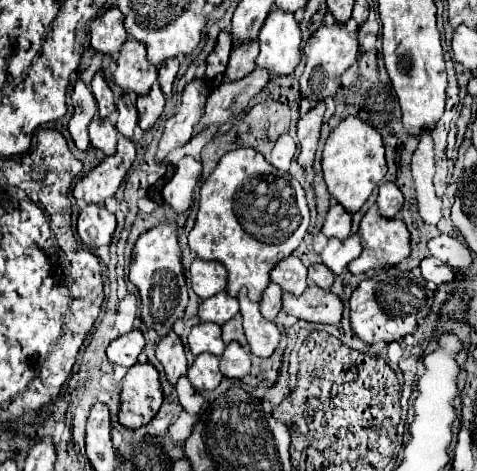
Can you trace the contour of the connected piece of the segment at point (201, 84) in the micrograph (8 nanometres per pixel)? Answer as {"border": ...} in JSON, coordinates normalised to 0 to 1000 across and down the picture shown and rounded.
{"border":[[[407,170],[386,187],[382,221],[373,238],[361,251],[352,251],[344,263],[344,280],[340,280],[340,293],[331,301],[331,318],[323,331],[327,344],[344,344],[356,318],[386,310],[403,293],[407,268],[415,263],[428,238],[432,208],[436,208],[436,187],[428,170]]]}

